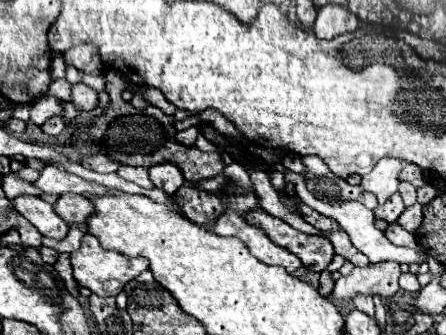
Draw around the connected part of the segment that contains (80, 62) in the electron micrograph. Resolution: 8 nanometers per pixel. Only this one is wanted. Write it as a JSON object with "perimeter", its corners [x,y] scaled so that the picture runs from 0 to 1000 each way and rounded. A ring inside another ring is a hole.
{"perimeter":[[[179,131],[170,143],[157,143],[148,155],[139,155],[139,173],[148,179],[148,191],[197,215],[197,221],[224,221],[229,209],[229,179],[215,161],[215,143],[202,131]]]}

